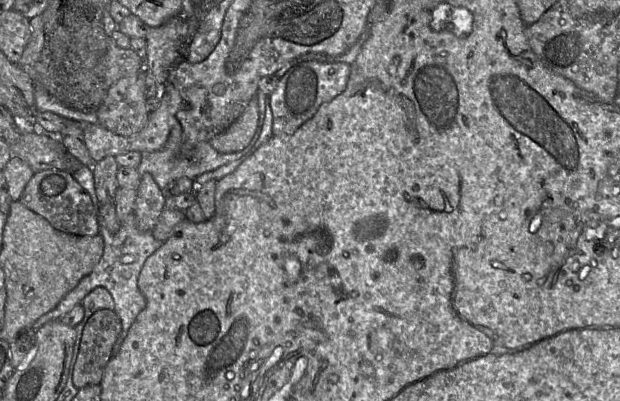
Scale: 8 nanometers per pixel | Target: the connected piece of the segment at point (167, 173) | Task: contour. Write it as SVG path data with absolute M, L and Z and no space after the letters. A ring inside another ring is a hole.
M176 117L170 120L170 134L168 140L161 150L154 152L141 153L141 161L137 170L140 176L144 173L150 173L164 194L168 184L182 177L195 180L199 175L215 170L220 166L242 157L248 157L253 152L253 147L249 145L240 152L220 153L215 150L209 142L199 142L190 158L179 157L180 146L182 143L182 128Z

